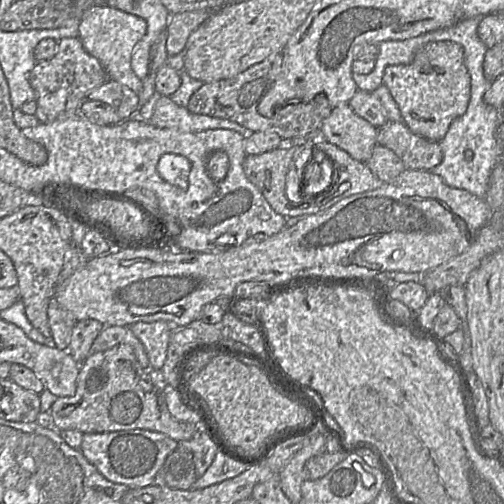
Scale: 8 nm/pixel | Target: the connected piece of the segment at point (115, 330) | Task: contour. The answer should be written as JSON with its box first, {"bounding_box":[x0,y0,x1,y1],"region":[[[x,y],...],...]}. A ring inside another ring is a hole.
{"bounding_box":[90,326,150,369],"region":[[[105,326],[91,345],[90,354],[108,350],[119,344],[130,345],[140,365],[144,369],[150,369],[150,362],[143,344],[129,327]]]}

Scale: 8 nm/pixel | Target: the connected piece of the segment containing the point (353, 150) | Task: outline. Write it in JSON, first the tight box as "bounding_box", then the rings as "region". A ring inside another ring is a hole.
{"bounding_box":[319,104,378,162],"region":[[[348,104],[333,107],[319,128],[322,139],[361,162],[367,162],[378,145],[377,131],[378,128],[358,116]]]}

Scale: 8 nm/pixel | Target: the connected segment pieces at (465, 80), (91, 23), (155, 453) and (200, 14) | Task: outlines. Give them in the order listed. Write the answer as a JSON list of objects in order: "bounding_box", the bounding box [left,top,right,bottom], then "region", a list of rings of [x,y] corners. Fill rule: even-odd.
[{"bounding_box":[383,40,471,142],"region":[[[443,40],[424,45],[408,64],[386,67],[383,85],[401,113],[402,122],[415,134],[439,142],[453,121],[466,110],[471,96],[471,79],[460,44]]]},{"bounding_box":[79,5,147,93],"region":[[[107,5],[87,9],[79,23],[79,39],[84,49],[99,60],[111,80],[136,93],[140,92],[143,81],[133,72],[131,57],[134,46],[144,37],[146,31],[147,23],[144,19]]]},{"bounding_box":[79,429,178,488],"region":[[[144,429],[85,433],[79,448],[85,458],[109,481],[129,488],[152,485],[164,461],[176,448],[178,441],[160,432]]]},{"bounding_box":[166,9,216,56],"region":[[[198,9],[171,15],[167,25],[166,51],[168,56],[181,53],[190,34],[216,10]]]}]

